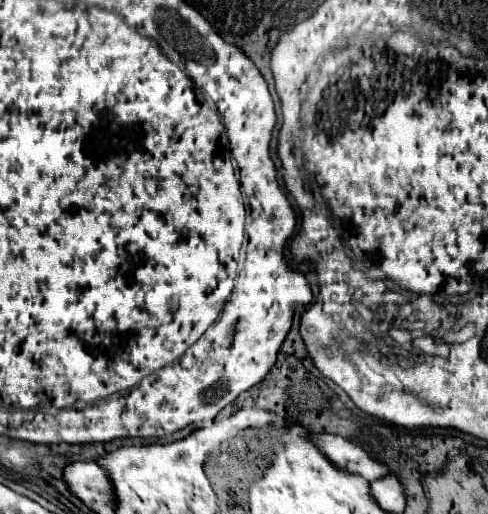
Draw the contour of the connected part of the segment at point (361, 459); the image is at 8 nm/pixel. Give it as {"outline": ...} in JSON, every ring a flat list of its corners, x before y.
{"outline":[[315,433,311,435,311,439,313,443,317,443,317,447,321,447,321,451,325,451,325,457,331,463,337,463,337,467,341,467,343,471,353,471,369,481,381,479,389,471,385,465,377,463,367,451,363,451,353,441,327,433]]}

